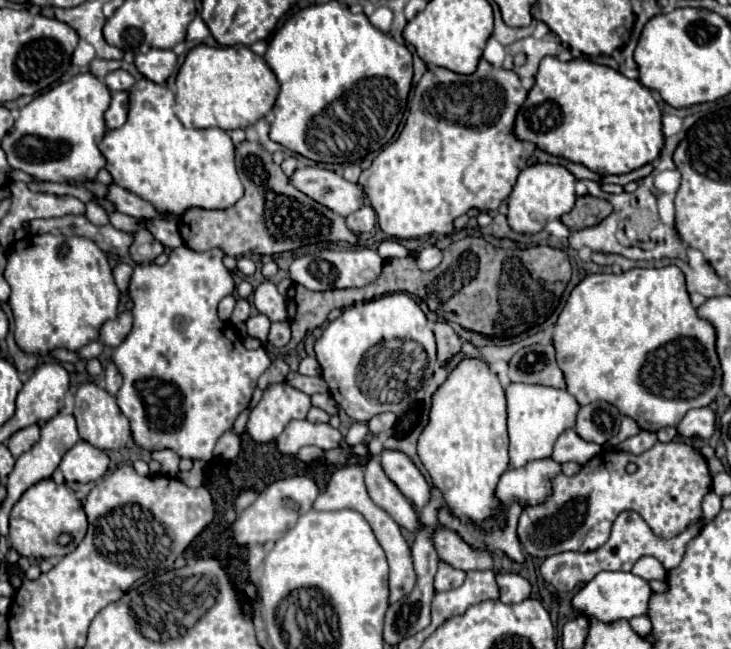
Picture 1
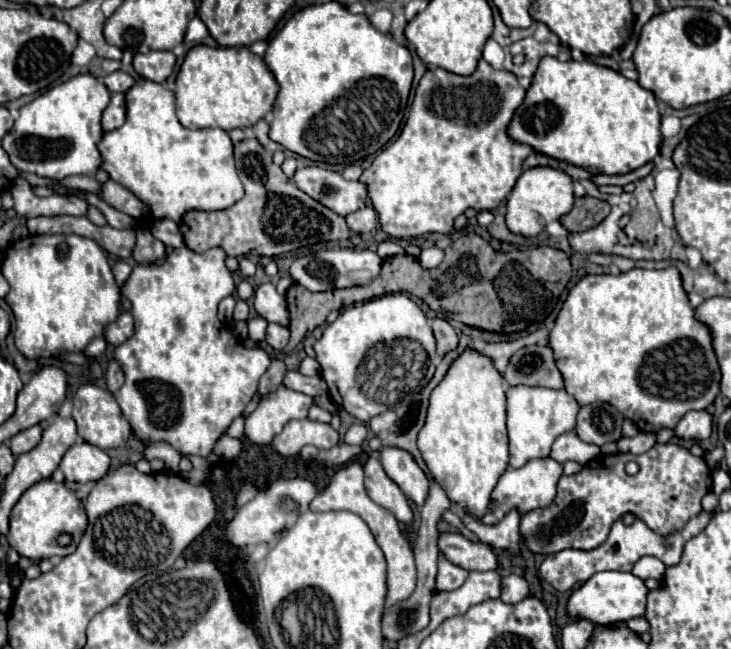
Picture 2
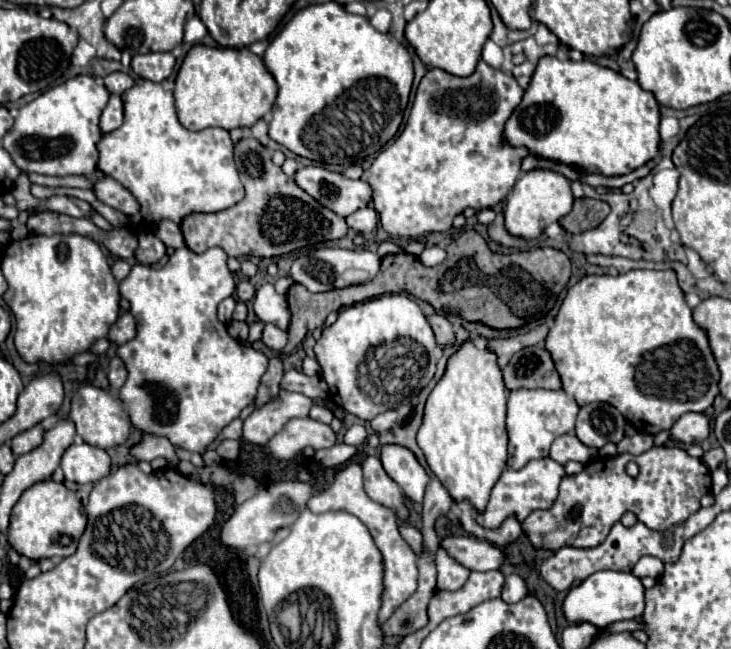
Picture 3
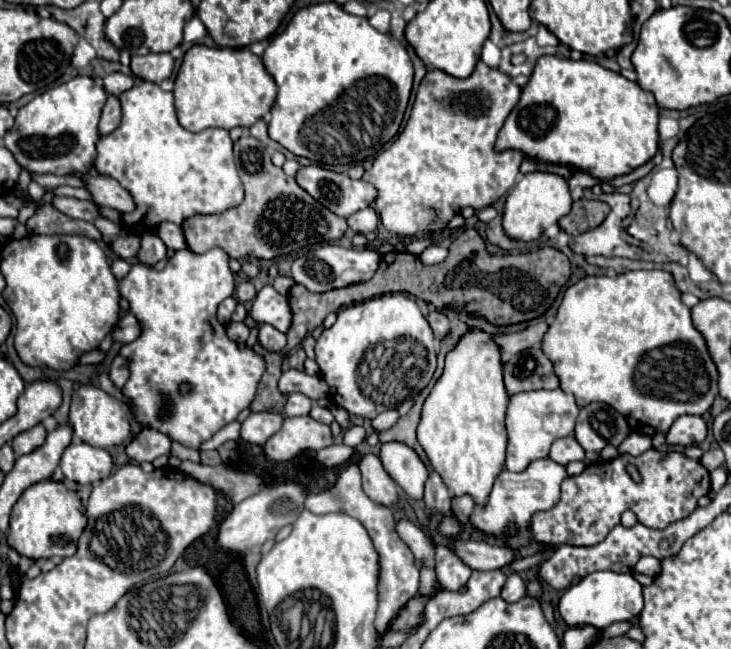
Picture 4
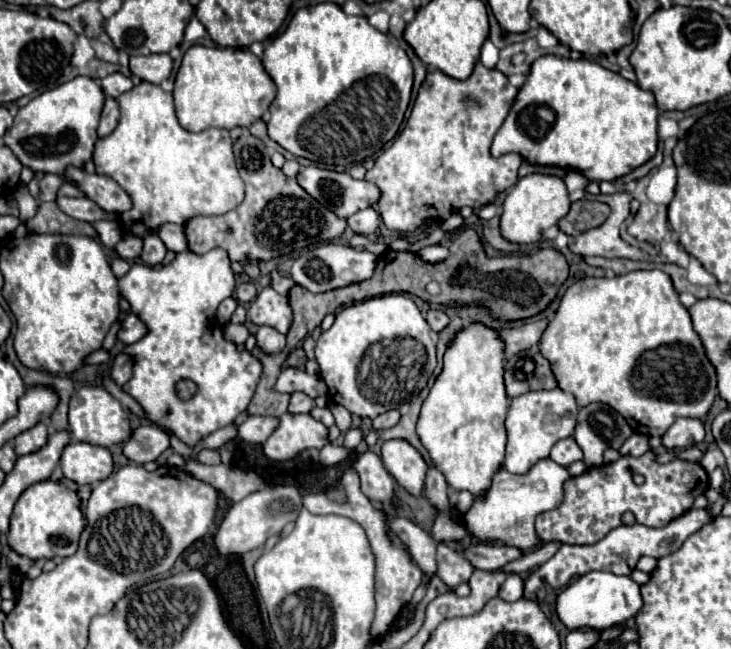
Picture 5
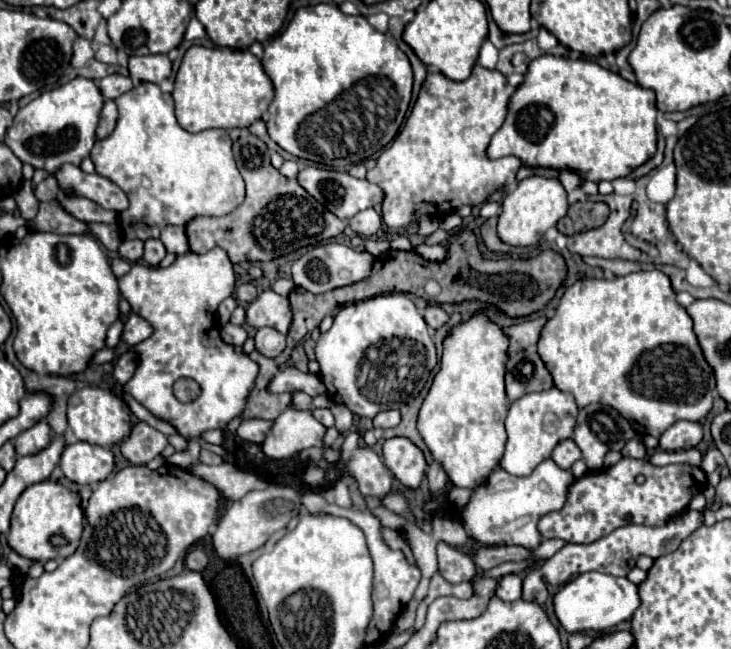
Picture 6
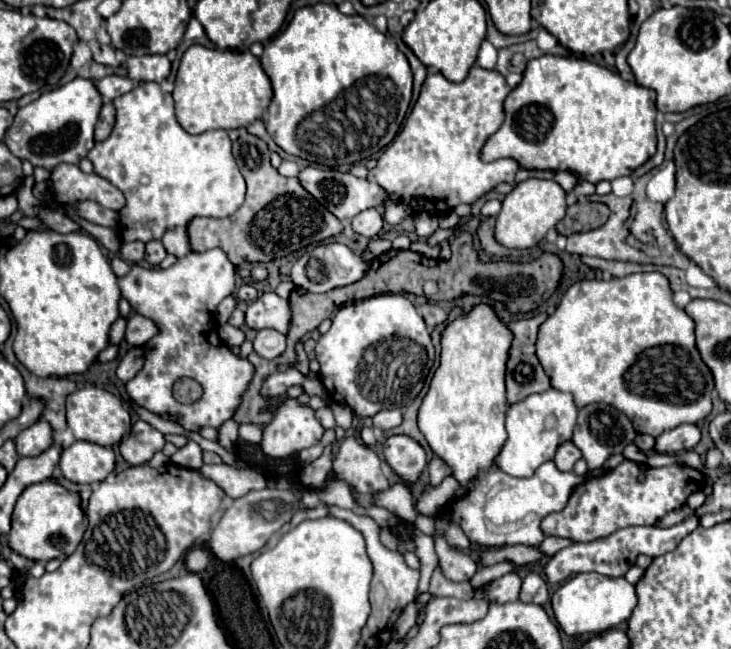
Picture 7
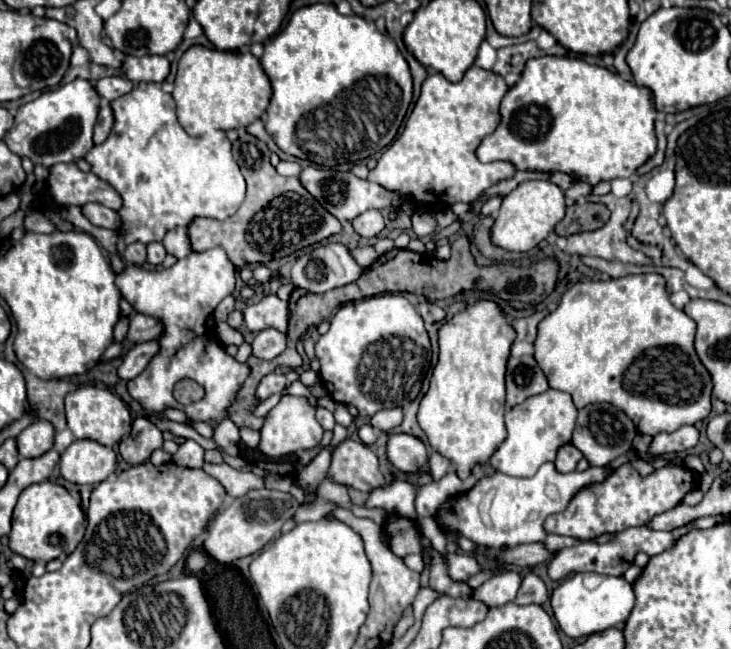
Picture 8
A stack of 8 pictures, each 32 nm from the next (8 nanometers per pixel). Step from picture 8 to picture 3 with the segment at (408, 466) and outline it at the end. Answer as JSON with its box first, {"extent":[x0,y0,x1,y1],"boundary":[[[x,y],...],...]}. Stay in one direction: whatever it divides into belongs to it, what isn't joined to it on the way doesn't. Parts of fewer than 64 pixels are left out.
{"extent":[380,444,428,502],"boundary":[[[386,444],[380,450],[380,460],[388,476],[404,490],[404,494],[414,502],[422,502],[428,474],[414,452],[400,444]]]}

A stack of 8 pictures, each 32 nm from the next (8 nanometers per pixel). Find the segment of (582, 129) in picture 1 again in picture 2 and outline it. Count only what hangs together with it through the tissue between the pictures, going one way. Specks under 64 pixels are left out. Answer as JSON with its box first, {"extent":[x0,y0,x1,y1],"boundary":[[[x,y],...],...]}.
{"extent":[508,56,662,174],"boundary":[[[544,56],[540,60],[526,98],[508,124],[508,136],[518,144],[528,144],[534,152],[586,168],[592,174],[628,174],[654,160],[662,142],[660,112],[652,92],[612,68],[588,60],[560,62],[554,56]]]}

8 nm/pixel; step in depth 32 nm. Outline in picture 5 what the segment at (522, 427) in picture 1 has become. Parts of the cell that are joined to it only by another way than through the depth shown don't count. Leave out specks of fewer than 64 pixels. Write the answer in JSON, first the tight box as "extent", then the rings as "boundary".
{"extent":[502,388,578,474],"boundary":[[[560,388],[552,390],[540,390],[540,392],[526,392],[524,396],[518,396],[512,400],[506,416],[506,430],[508,430],[508,444],[506,444],[506,456],[502,462],[502,468],[506,468],[512,474],[526,474],[530,468],[548,458],[552,446],[572,436],[576,426],[578,406],[572,394],[562,392]]]}

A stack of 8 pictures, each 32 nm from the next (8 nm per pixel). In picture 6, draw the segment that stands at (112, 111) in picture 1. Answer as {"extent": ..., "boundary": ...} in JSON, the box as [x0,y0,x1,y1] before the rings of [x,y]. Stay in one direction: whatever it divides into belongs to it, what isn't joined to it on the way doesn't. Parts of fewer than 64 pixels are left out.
{"extent":[96,100,118,140],"boundary":[[[108,100],[102,108],[102,114],[100,114],[100,122],[98,122],[98,128],[96,128],[96,138],[98,140],[104,140],[116,126],[116,118],[118,118],[118,112],[116,112],[116,104],[112,100]]]}

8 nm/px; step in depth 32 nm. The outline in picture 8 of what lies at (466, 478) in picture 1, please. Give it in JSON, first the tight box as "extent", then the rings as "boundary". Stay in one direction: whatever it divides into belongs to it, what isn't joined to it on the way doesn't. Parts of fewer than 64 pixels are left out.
{"extent":[418,300,516,478],"boundary":[[[492,300],[476,302],[468,310],[460,312],[452,322],[442,324],[438,330],[440,354],[438,354],[438,362],[436,362],[432,378],[430,378],[430,388],[420,402],[418,424],[426,432],[430,446],[452,462],[452,466],[456,468],[460,478],[466,478],[476,464],[480,464],[480,462],[488,464],[492,452],[498,448],[498,444],[506,436],[504,372],[506,372],[506,362],[510,356],[510,346],[512,346],[514,338],[516,338],[516,330],[508,322],[506,312],[502,310],[500,304],[496,304]]]}

